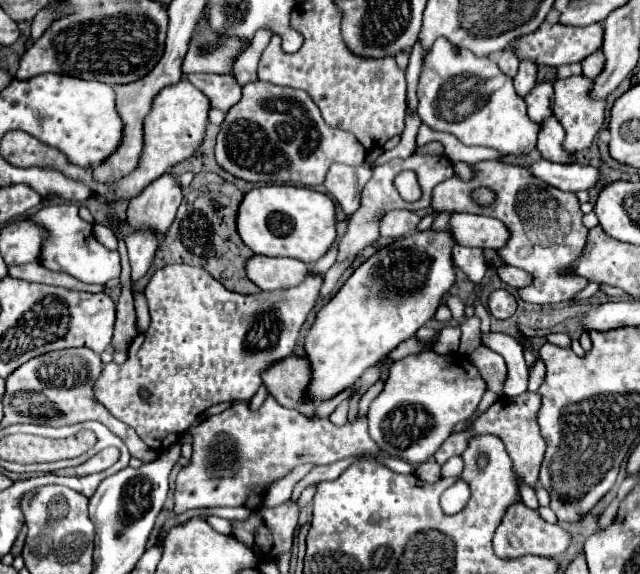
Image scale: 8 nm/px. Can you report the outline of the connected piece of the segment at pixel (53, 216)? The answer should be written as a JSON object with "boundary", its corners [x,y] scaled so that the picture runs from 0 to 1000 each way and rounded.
{"boundary":[[[95,352],[64,362],[48,376],[48,383],[73,401],[70,422],[64,429],[61,456],[83,474],[102,474],[108,481],[117,481],[127,491],[139,495],[167,495],[173,484],[183,484],[189,477],[189,456],[183,436],[167,436],[158,429],[142,404],[142,390],[127,383],[120,373],[123,359],[117,352]]]}

